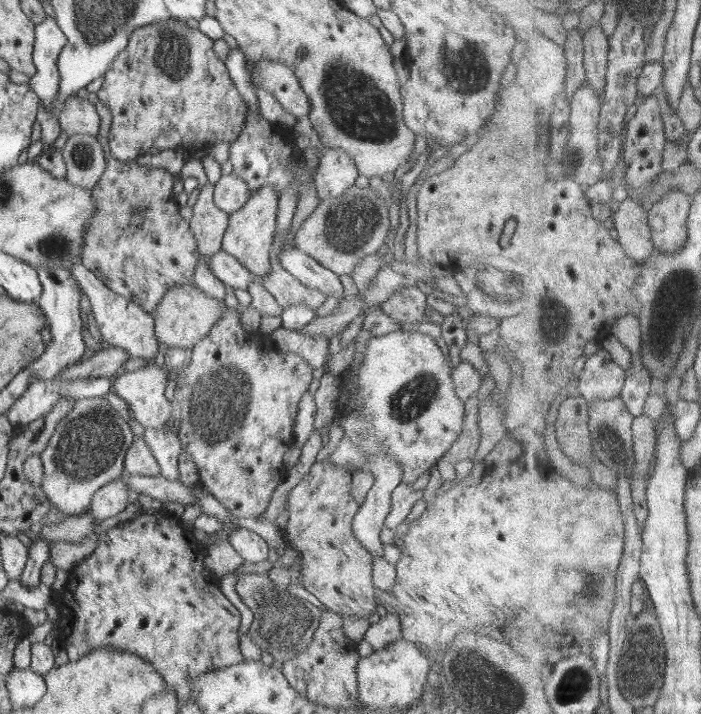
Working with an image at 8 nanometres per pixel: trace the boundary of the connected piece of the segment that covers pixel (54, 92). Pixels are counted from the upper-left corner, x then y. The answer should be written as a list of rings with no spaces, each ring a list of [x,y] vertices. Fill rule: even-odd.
[[[49,16],[35,26],[35,38],[33,58],[37,69],[30,77],[29,86],[40,98],[39,104],[46,108],[46,112],[51,113],[52,104],[60,91],[58,57],[68,40],[56,25],[55,19]]]

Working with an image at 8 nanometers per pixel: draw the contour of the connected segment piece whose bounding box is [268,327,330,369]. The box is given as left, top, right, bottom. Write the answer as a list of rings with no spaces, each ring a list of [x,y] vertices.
[[[279,327],[268,338],[281,351],[302,356],[313,369],[322,367],[330,352],[330,341],[324,335],[306,335]]]

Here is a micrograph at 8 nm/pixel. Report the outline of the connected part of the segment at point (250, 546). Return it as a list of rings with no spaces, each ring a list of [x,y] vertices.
[[[248,527],[232,531],[228,541],[244,562],[258,563],[268,560],[268,543]]]

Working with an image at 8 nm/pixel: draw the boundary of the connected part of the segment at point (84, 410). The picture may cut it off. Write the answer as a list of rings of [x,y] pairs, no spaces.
[[[115,392],[105,397],[77,399],[74,408],[62,418],[46,448],[39,455],[44,477],[40,490],[47,501],[68,516],[78,515],[91,507],[94,494],[125,473],[125,455],[133,444],[134,435],[128,424],[131,418],[126,402]]]

